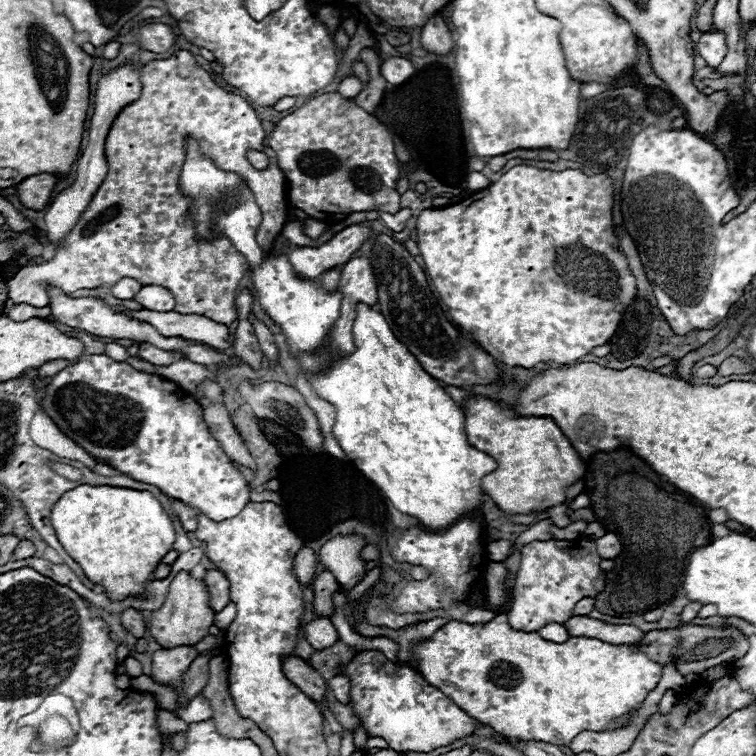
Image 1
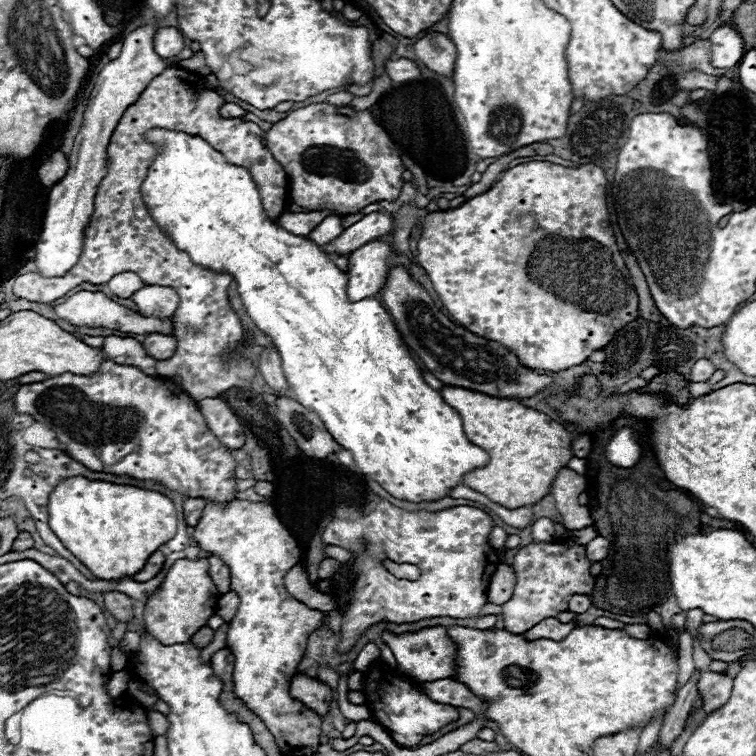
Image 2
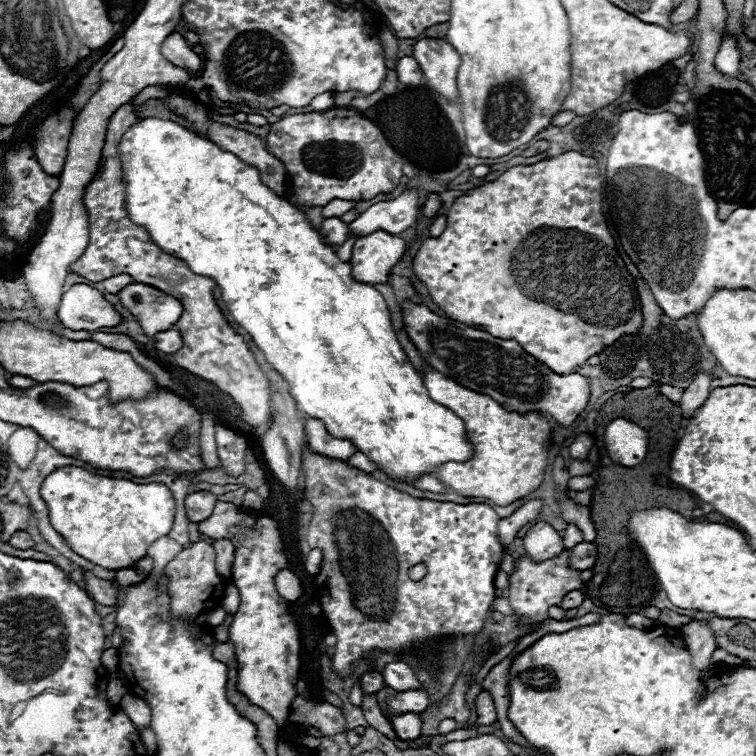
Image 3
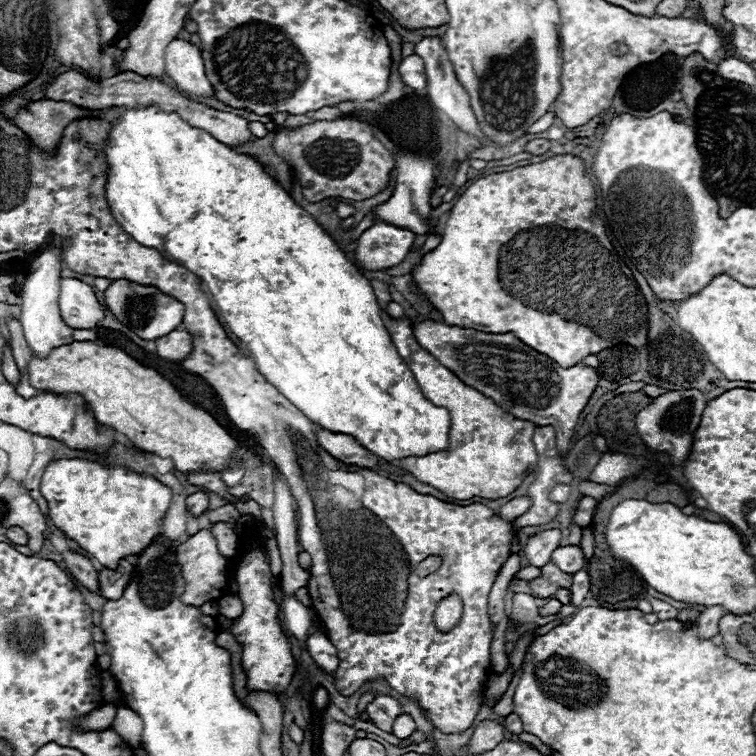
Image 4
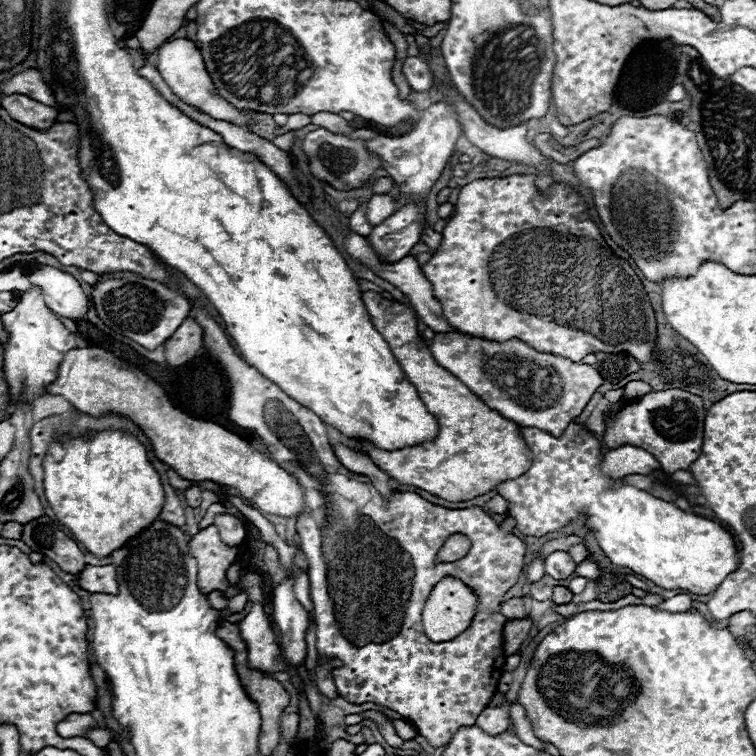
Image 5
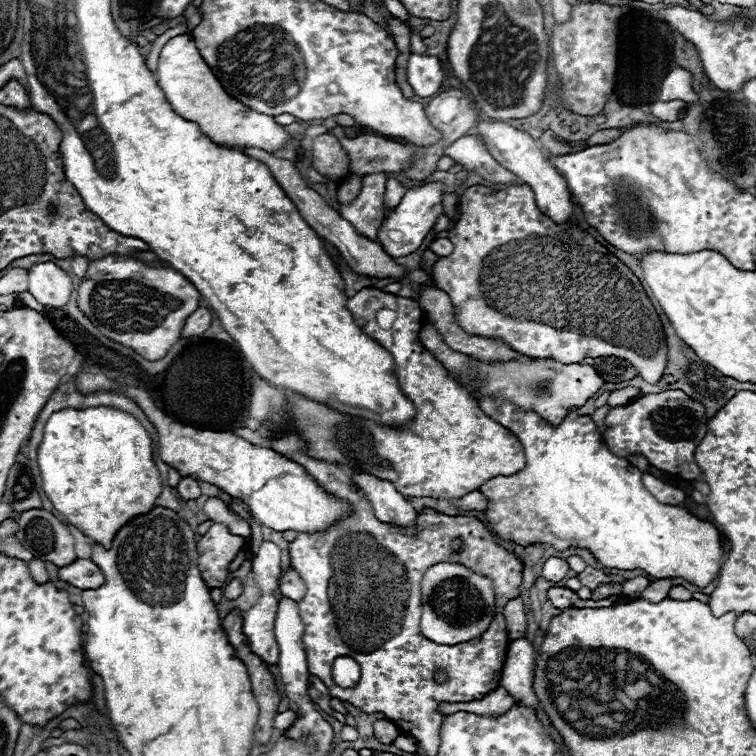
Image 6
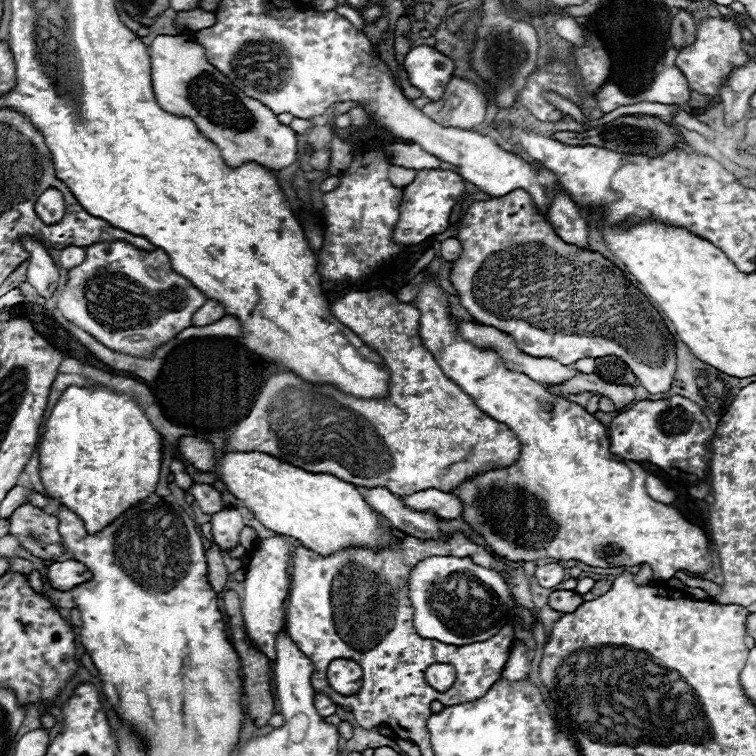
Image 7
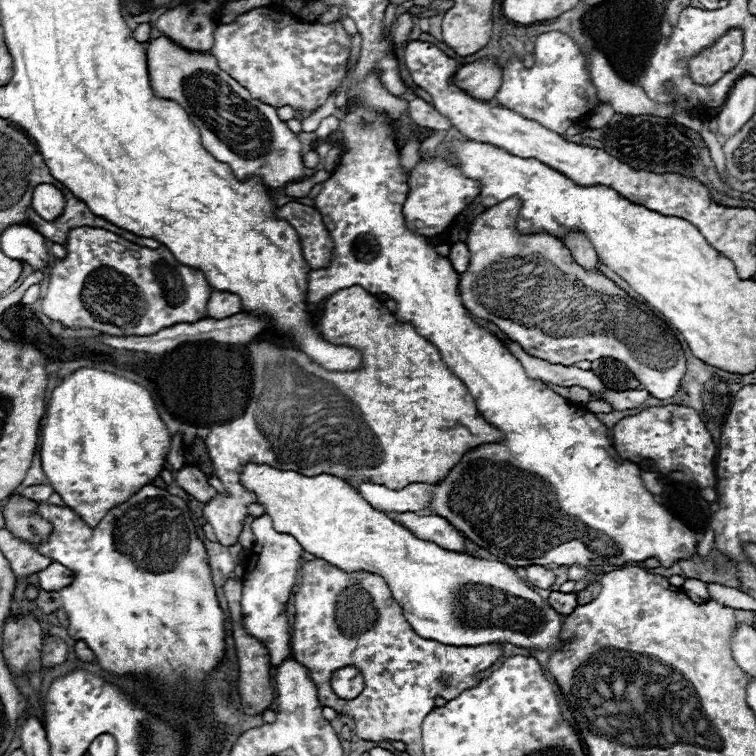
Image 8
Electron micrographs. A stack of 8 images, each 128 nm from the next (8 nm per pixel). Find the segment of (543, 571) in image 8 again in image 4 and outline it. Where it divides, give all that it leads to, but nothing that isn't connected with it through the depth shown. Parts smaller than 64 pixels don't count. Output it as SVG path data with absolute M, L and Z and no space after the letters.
M562 546L562 548L556 548L552 558L550 558L562 572L568 572L568 574L574 574L578 570L584 568L586 560L584 560L584 552L580 546Z

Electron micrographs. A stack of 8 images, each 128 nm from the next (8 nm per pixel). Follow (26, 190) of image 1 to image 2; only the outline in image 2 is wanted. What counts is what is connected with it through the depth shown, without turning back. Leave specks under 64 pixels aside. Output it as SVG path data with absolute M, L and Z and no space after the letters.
M58 150L48 158L48 162L44 162L38 168L36 176L42 186L54 186L56 182L60 182L66 176L66 170L68 170L68 162L66 162L64 154Z

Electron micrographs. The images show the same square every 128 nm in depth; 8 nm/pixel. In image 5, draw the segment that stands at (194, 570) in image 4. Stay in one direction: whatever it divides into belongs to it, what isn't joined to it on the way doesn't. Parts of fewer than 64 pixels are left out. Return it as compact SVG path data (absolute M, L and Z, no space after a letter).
M208 526L192 536L188 542L192 556L198 564L198 588L202 594L214 590L224 592L228 588L226 570L236 560L238 548L230 548L220 540L220 534L214 526Z

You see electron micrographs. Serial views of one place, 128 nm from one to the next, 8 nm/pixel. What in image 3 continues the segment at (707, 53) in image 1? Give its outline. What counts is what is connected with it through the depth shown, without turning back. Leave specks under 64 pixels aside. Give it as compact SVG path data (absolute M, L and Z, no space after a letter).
M724 36L720 50L716 54L716 60L714 60L716 70L726 76L740 78L740 58L742 58L742 52L738 48L736 36Z

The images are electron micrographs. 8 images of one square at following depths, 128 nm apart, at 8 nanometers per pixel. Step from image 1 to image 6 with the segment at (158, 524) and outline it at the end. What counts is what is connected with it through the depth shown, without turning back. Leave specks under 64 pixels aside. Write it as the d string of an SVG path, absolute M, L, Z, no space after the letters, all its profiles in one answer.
M114 408L62 410L54 412L44 428L44 438L38 448L38 466L42 474L42 488L54 508L94 544L112 546L116 532L132 518L150 512L162 492L162 478L152 460L152 440L144 426L130 414Z

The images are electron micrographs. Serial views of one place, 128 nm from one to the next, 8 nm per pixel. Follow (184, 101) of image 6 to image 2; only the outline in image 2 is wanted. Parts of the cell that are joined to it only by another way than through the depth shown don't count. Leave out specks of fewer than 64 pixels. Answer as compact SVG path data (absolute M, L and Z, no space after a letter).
M158 28L154 36L154 50L162 58L172 58L184 48L184 36L176 28Z

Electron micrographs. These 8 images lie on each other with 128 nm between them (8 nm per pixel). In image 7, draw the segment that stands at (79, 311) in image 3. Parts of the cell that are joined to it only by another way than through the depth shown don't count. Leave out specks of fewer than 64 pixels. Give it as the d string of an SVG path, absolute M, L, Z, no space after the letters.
M32 238L24 240L24 248L30 252L28 284L34 286L34 290L38 292L40 298L44 298L44 300L52 298L58 288L58 282L60 282L60 270L56 266L56 262L48 256L46 248Z

